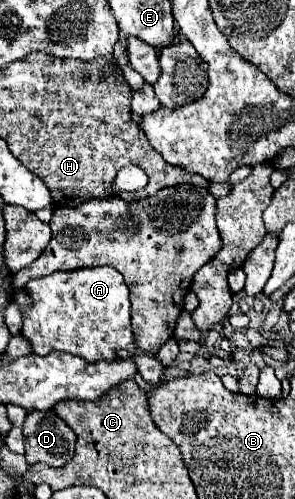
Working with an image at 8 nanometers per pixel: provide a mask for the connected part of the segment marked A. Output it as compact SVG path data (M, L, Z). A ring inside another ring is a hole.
M91 267L75 269L75 271L55 271L51 275L29 281L23 291L31 299L31 307L23 313L23 329L21 335L33 345L33 353L47 355L51 351L67 351L85 361L113 361L119 349L135 351L131 321L129 321L129 289L123 277L111 267Z

